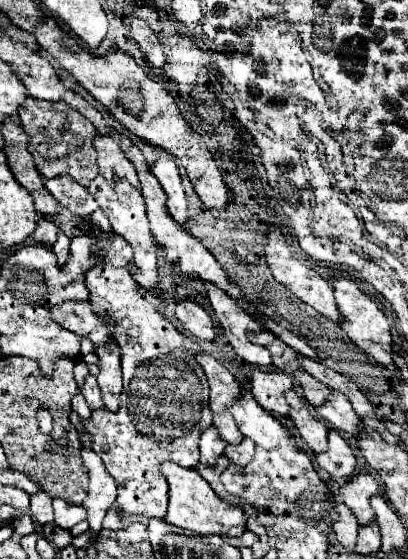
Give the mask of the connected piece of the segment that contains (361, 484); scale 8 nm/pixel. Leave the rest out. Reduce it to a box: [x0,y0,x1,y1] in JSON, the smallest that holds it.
[340,474,380,524]

